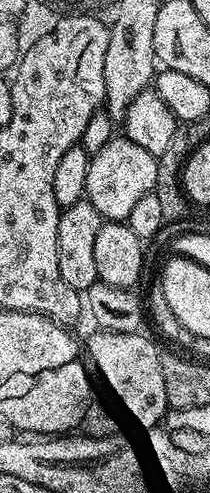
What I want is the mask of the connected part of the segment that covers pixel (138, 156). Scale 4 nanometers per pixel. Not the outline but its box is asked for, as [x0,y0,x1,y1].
[86,136,158,222]

